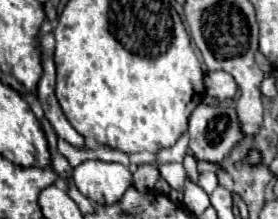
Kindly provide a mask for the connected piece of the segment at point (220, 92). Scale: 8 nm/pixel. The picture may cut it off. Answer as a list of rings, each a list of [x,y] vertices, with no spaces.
[[[208,72],[204,76],[204,86],[206,86],[206,94],[218,98],[220,102],[232,100],[238,92],[236,82],[228,72]]]

